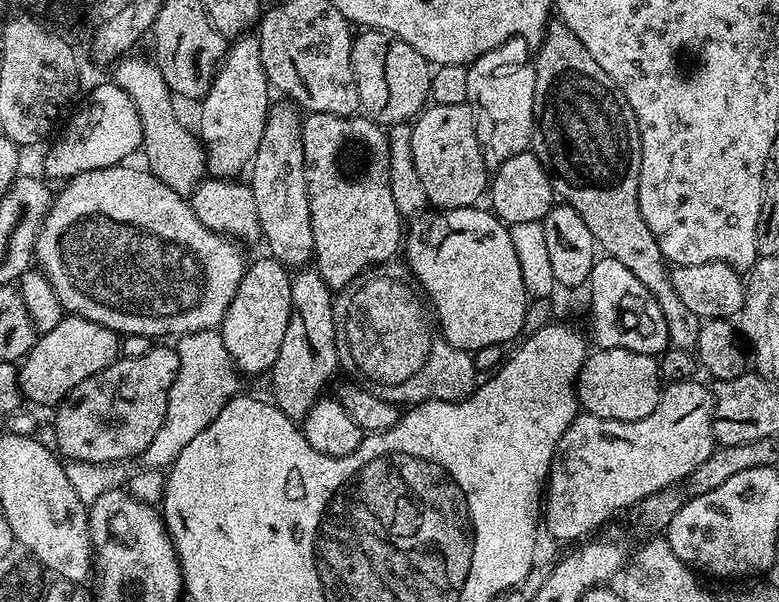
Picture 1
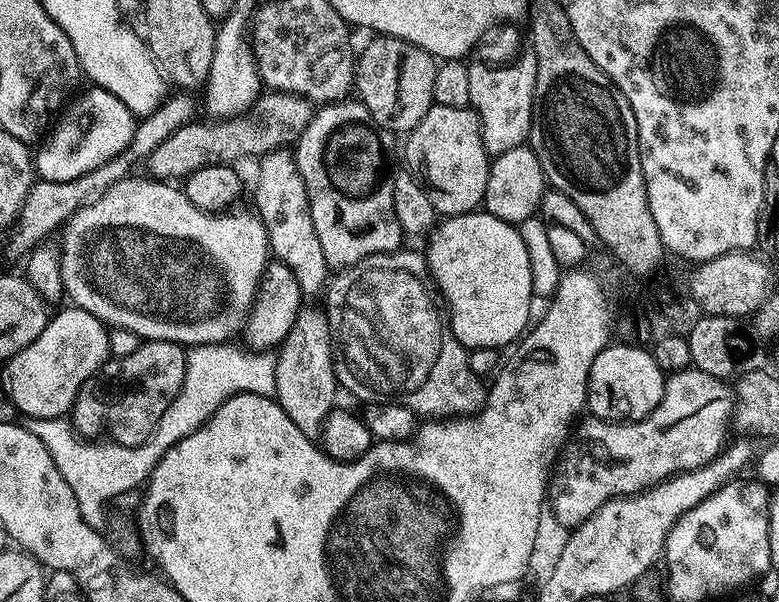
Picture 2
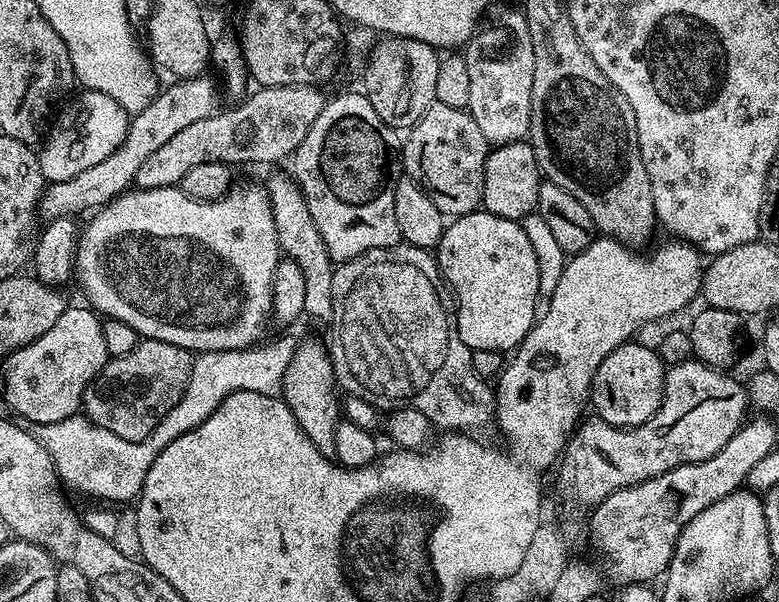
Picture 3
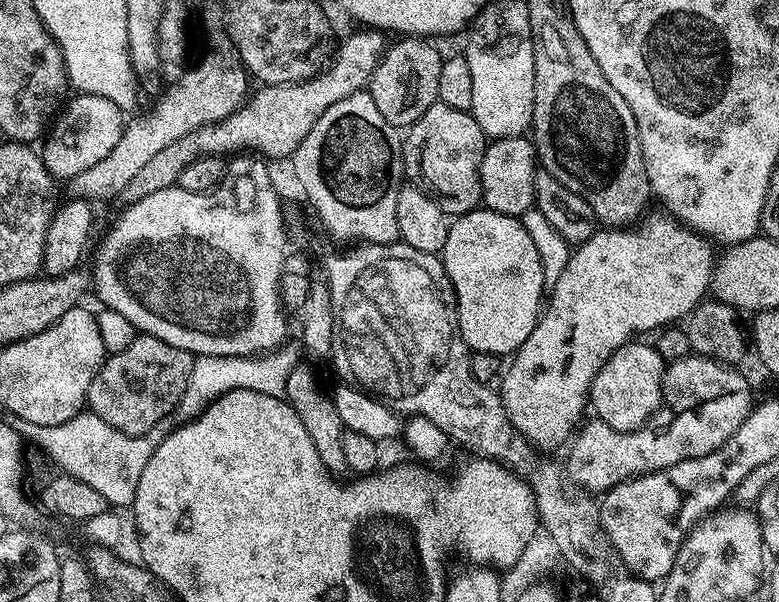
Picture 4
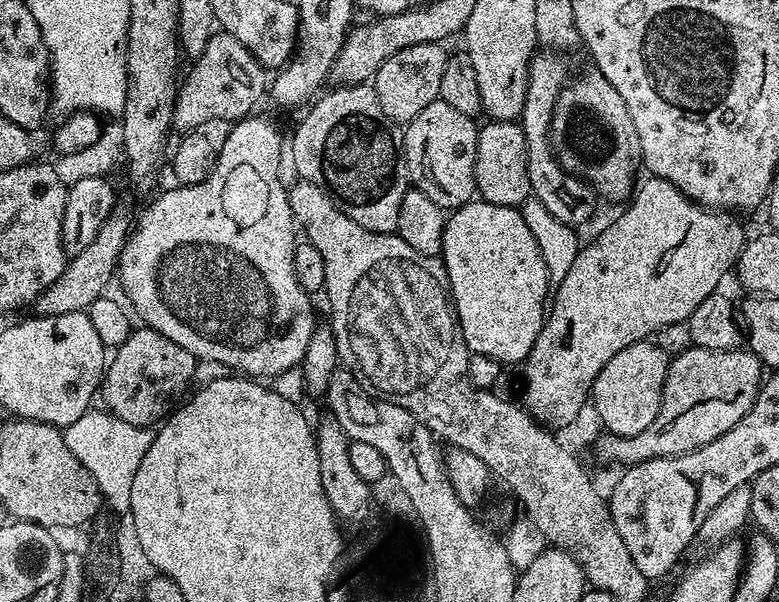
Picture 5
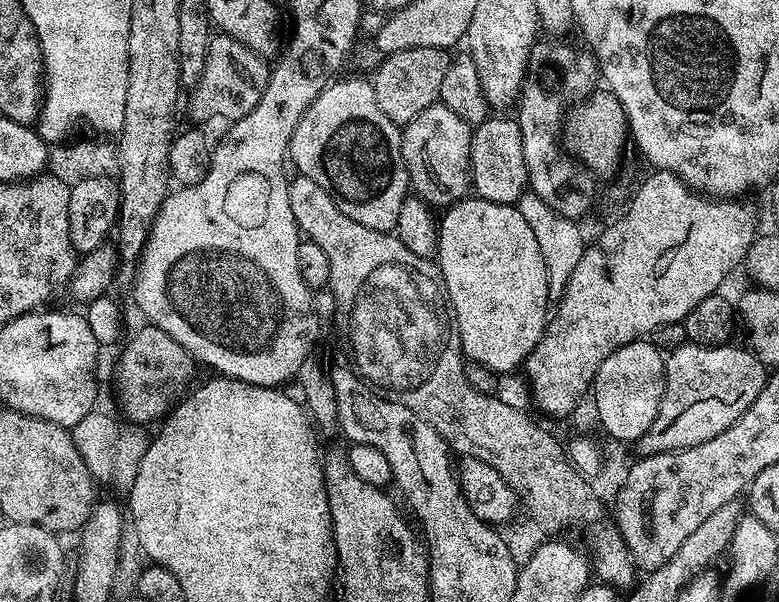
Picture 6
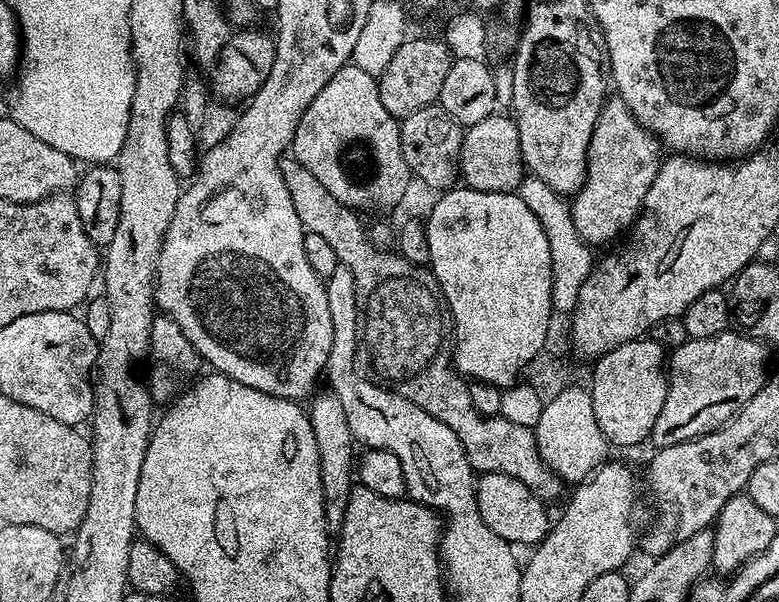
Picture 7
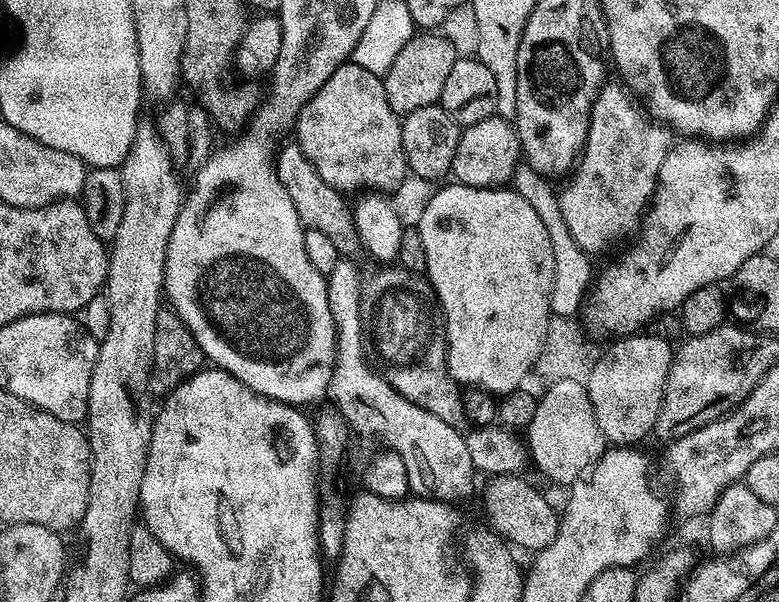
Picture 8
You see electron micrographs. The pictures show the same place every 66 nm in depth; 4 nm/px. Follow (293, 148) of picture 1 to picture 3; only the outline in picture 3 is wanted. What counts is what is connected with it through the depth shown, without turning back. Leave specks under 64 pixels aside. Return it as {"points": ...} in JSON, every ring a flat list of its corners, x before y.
{"points":[[276,176,267,181,268,201,272,207,274,230,278,234,280,251,285,257,294,262,303,270,306,278,306,306,304,316,313,316,316,320,324,322,332,319,332,274,334,262,326,250,326,242,310,214,308,204,304,201,304,194,295,179]]}

